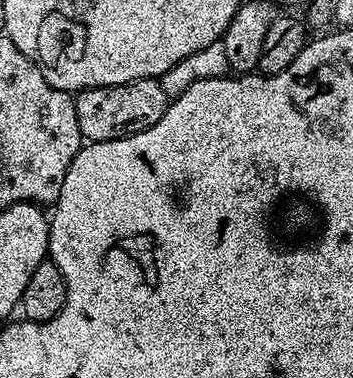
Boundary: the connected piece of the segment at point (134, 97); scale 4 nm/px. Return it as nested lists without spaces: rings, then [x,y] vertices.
[[[157,78],[85,88],[75,96],[75,118],[79,118],[82,141],[91,144],[111,142],[155,126],[155,122],[159,122],[159,118],[163,118],[169,108],[169,102],[170,98]]]

